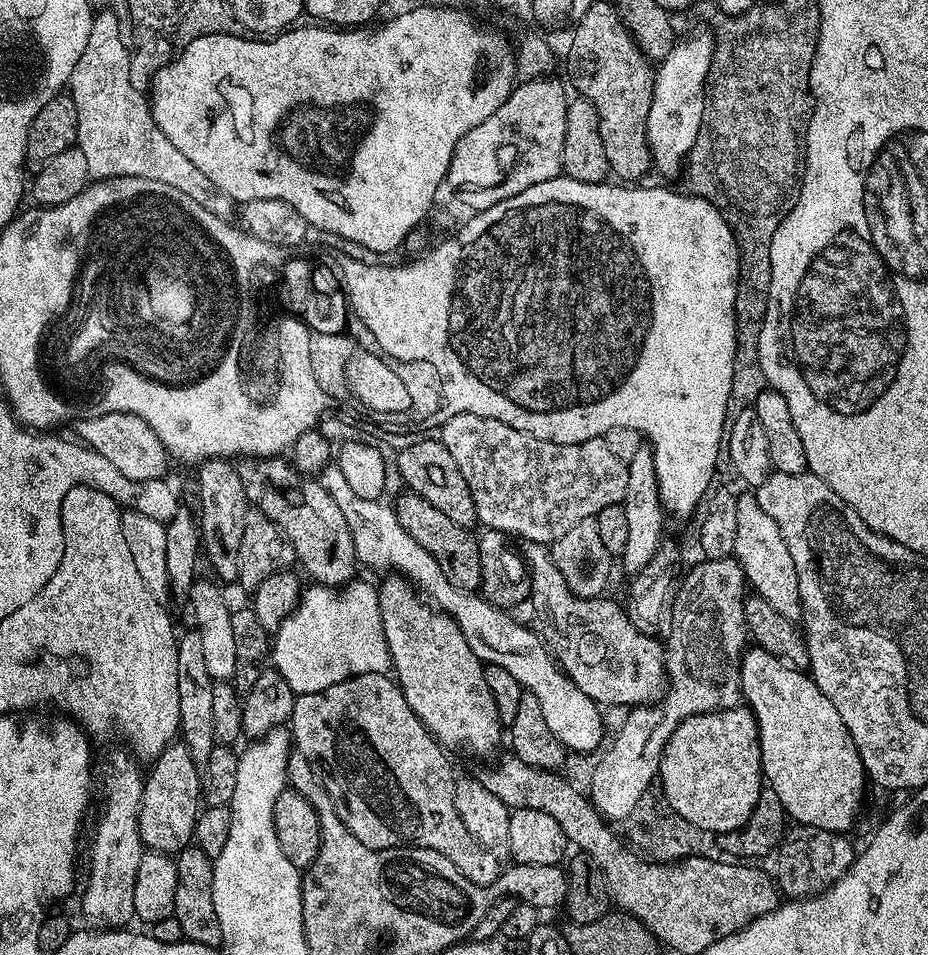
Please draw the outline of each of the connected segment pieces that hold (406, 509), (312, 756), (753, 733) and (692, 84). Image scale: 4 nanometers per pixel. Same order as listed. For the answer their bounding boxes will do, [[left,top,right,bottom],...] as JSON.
[[394,490,482,592],[291,672,502,886],[658,706,765,832],[648,31,714,177]]

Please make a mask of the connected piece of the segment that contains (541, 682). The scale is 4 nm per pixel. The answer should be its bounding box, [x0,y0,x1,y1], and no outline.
[470,604,605,753]

